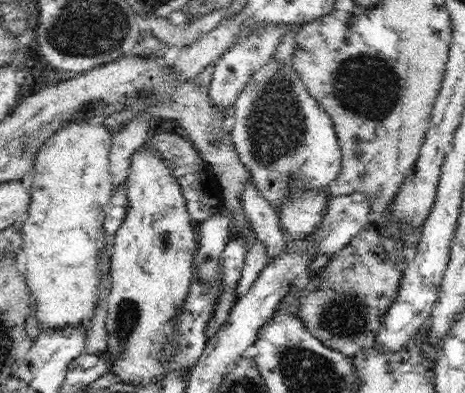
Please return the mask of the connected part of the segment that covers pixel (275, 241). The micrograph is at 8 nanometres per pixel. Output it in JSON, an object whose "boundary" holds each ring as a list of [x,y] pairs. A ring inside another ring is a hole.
{"boundary":[[[248,181],[242,189],[242,208],[253,232],[253,239],[266,245],[269,263],[282,254],[288,239],[280,228],[277,211],[267,199],[268,196],[264,196],[252,181]]]}

